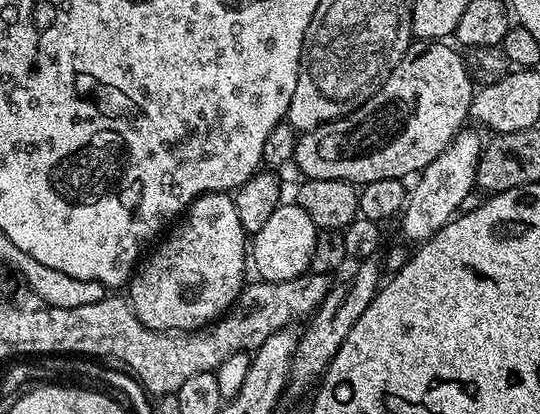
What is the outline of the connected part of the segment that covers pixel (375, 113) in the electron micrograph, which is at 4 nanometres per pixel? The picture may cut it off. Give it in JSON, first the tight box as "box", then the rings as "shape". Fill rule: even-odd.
{"box":[294,40,474,184],"shape":[[[432,40],[425,45],[428,46],[425,50],[420,50],[417,54],[415,52],[405,54],[404,59],[394,68],[394,72],[390,72],[390,76],[384,81],[384,86],[378,92],[374,92],[374,96],[370,96],[370,100],[366,100],[366,104],[362,104],[354,112],[343,114],[341,118],[334,118],[331,122],[324,122],[318,128],[303,131],[297,137],[294,155],[294,161],[300,169],[301,175],[305,179],[342,180],[353,184],[363,184],[374,180],[390,180],[391,178],[404,180],[407,179],[407,174],[412,174],[411,176],[419,175],[420,171],[428,167],[452,143],[452,139],[460,133],[462,127],[467,123],[464,121],[469,121],[470,118],[474,83],[468,77],[468,70],[464,66],[463,57],[459,53],[456,55],[448,45],[449,43],[444,40]]]}

